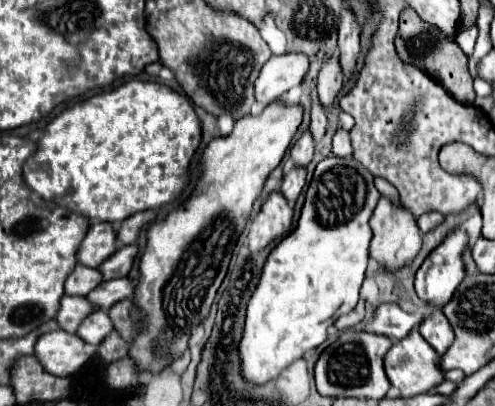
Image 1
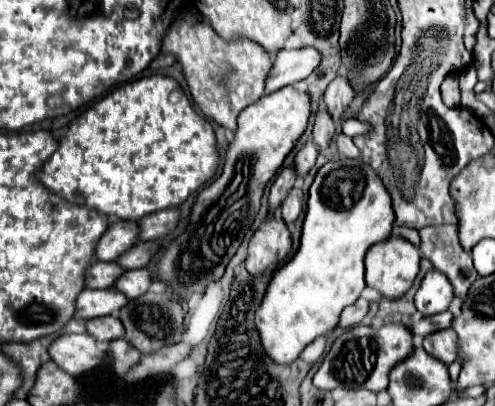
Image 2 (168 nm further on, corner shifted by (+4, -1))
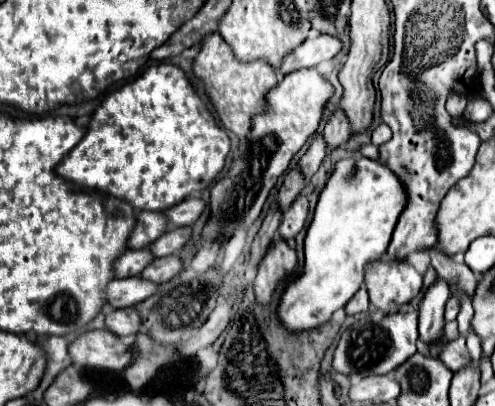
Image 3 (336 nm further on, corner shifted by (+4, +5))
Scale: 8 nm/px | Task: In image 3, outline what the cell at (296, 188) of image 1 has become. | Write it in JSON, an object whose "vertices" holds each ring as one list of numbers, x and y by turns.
{"vertices":[[298,196,294,200,294,204,284,212,282,216,282,224,278,228,280,236,290,242,296,238,296,234,304,228,306,224,306,218,308,218,308,200,304,196]]}

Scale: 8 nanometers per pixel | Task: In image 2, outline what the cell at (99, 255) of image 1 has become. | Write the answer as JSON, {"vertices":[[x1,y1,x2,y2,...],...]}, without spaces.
{"vertices":[[130,220,112,222,106,228,106,234,96,244,94,256,100,262,114,262,122,252,138,242,138,224]]}

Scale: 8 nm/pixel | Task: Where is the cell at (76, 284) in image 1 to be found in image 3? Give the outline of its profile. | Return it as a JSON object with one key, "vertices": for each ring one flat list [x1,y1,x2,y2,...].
{"vertices":[[142,248,142,250,128,250,126,254,122,254,122,256,114,262,116,278,138,276,152,260,154,260,154,258,152,258,152,254,148,252,148,248]]}

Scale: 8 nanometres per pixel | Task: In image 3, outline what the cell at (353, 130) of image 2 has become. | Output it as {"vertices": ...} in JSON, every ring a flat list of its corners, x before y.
{"vertices":[[380,124,374,132,372,132,372,144,376,144,376,146,382,146,384,142,388,142,392,138,392,134,390,134,390,128,386,126,386,124]]}

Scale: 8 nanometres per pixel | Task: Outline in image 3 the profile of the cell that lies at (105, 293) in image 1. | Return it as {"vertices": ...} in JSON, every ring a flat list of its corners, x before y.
{"vertices":[[172,254,172,256,156,258,150,266,146,266,146,270,140,276,146,280,152,280,156,284,162,284,162,282,172,280,180,270,182,270,182,258]]}

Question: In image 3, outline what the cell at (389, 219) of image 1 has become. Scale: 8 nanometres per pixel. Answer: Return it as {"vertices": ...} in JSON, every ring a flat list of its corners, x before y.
{"vertices":[[378,260,366,272,366,288,370,294,370,304,384,312,392,312,392,304,408,304,418,296,422,288,422,276,410,262,386,262]]}

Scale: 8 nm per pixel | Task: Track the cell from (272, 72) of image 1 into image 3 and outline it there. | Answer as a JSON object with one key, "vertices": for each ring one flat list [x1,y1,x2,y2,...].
{"vertices":[[316,36,308,38,304,44,300,44,294,52,290,52,284,62,280,64,282,74,290,74,300,68,314,68,324,60,334,58,342,50,342,40,336,36]]}

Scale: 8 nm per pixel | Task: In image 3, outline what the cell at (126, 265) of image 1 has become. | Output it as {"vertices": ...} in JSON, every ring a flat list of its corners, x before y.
{"vertices":[[190,226,172,228,172,230,168,230,164,236,160,236,160,238,150,246,150,250,152,250,152,254,154,254,156,258,160,258,160,256,170,256,170,254,178,254,178,252,184,248,184,244,190,240,190,236,192,236,192,228,190,228]]}

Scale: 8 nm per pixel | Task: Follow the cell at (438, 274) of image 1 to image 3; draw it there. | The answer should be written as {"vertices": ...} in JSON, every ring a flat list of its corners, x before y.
{"vertices":[[438,278,420,302,420,340,430,346,444,334,444,306,450,298,448,284]]}

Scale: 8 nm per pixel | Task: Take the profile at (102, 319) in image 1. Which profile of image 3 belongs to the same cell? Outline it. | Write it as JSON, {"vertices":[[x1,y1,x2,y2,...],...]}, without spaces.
{"vertices":[[136,308,114,310,114,312,106,314,106,326,118,336,138,334,138,330,140,330,140,312,136,312]]}

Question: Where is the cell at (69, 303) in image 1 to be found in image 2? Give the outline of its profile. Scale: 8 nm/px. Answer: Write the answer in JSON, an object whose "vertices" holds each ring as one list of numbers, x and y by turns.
{"vertices":[[106,288,106,290,82,290,76,298,76,312,74,318,90,320,98,316,108,316,112,312,118,312,126,304,126,296,118,290]]}

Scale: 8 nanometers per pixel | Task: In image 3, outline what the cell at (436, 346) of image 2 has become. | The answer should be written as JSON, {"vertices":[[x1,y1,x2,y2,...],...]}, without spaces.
{"vertices":[[460,336,452,342,448,342,444,346,444,350,440,352,440,360,452,370,452,372,458,372,462,370,464,366,468,366,472,360,470,360,470,354,466,354,468,348,466,348,466,340]]}

